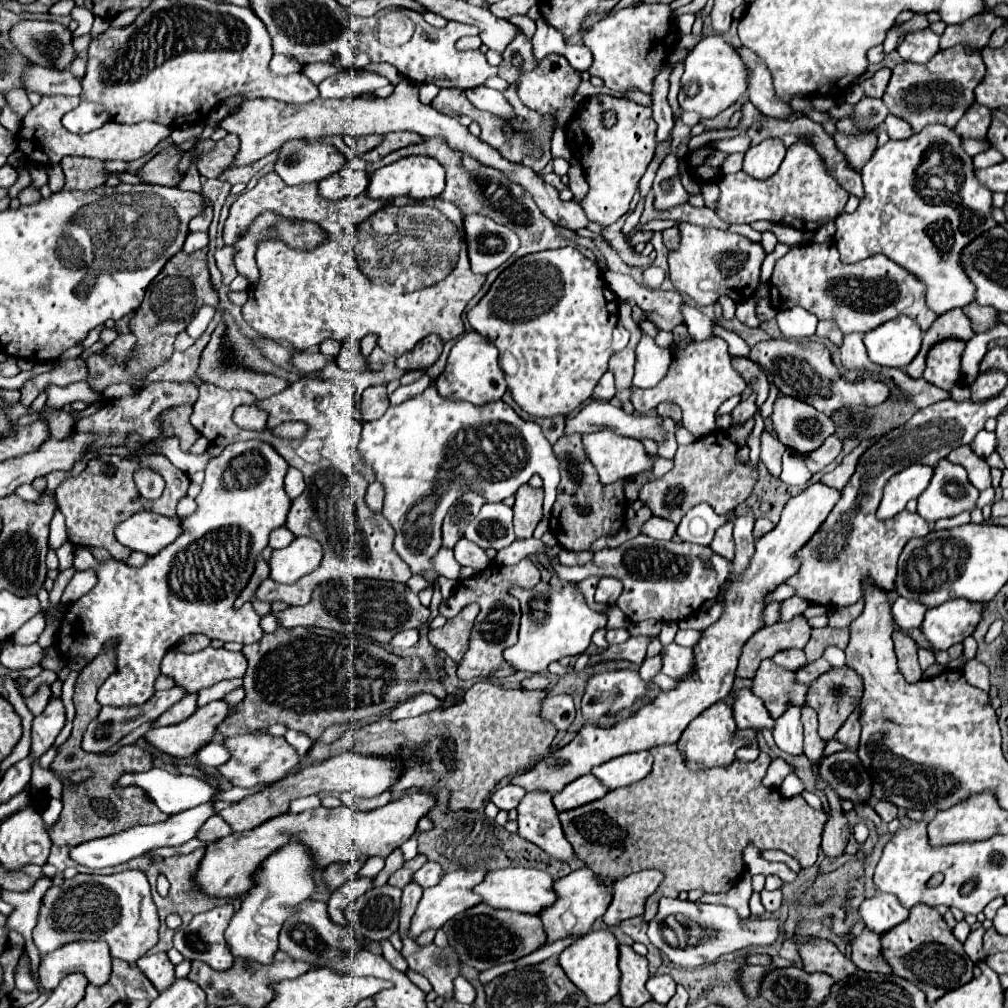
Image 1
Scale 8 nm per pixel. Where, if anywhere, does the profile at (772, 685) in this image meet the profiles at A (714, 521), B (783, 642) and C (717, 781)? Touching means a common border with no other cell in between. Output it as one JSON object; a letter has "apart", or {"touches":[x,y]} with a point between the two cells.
{"A":"apart","B":{"touches":[759,665]},"C":"apart"}

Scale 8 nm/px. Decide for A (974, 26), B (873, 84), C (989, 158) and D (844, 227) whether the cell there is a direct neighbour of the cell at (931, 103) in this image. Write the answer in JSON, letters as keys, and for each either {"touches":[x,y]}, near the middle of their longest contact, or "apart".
{"A":{"touches":[961,46]},"B":{"touches":[887,83]},"C":"apart","D":{"touches":[935,123]}}

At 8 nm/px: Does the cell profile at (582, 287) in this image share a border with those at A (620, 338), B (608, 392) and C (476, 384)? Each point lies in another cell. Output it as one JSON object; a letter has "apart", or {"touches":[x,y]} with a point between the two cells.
{"A":{"touches":[611,338]},"B":{"touches":[598,382]},"C":{"touches":[497,357]}}

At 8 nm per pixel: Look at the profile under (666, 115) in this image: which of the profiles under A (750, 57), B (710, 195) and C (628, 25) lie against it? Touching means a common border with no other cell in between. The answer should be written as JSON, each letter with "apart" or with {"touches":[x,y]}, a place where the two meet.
{"A":"apart","B":"apart","C":{"touches":[656,76]}}

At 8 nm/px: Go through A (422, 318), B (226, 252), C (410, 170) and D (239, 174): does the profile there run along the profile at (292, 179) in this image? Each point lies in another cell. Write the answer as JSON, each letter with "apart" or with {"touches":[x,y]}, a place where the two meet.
{"A":{"touches":[292,185]},"B":"apart","C":"apart","D":{"touches":[276,156]}}

